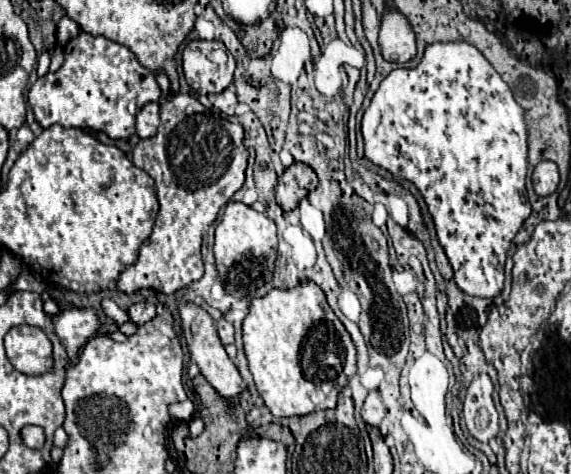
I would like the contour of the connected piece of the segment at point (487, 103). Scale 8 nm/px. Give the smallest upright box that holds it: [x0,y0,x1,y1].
[361,41,531,297]

